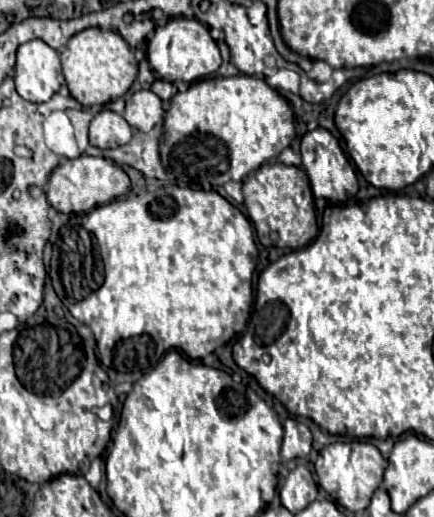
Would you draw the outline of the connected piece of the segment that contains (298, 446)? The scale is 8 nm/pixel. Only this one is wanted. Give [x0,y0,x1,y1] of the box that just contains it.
[281,419,311,461]

